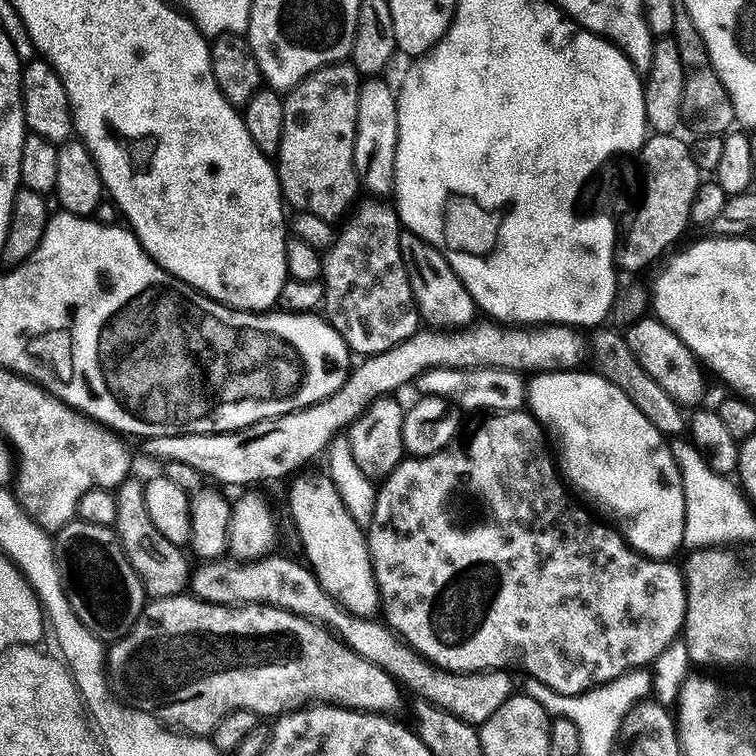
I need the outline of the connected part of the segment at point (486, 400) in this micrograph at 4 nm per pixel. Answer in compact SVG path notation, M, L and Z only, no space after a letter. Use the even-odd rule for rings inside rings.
M435 368L421 374L419 388L421 397L437 396L455 404L465 413L519 412L526 404L525 377L519 372L507 372L501 368Z

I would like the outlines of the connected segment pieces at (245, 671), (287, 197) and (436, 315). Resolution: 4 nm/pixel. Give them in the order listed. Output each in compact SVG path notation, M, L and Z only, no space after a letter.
M181 594L174 598L162 598L145 603L144 612L138 622L106 652L106 679L111 692L119 703L137 711L153 716L165 728L186 736L211 737L213 730L232 712L253 712L261 718L279 718L289 712L297 712L300 708L307 708L317 704L335 704L338 708L349 708L355 712L375 712L377 716L392 716L400 708L401 687L388 672L384 672L374 662L366 662L354 650L350 650L329 629L313 620L304 620L292 612L281 608L271 608L269 604L245 604L243 606L229 606L226 604L207 604L190 594Z
M350 62L335 64L329 68L318 70L313 76L308 76L296 88L287 93L284 105L286 106L286 130L282 130L282 146L278 157L278 171L280 174L280 189L284 195L285 205L289 209L296 208L297 213L318 214L318 218L340 222L353 211L354 205L361 199L362 189L360 179L354 166L354 144L358 142L358 98L360 97L360 86L362 77L359 70Z
M405 231L400 241L402 258L406 262L406 274L410 274L410 286L414 290L421 321L432 330L467 329L477 319L475 316L478 316L478 309L458 274L454 274L448 259L413 232Z

